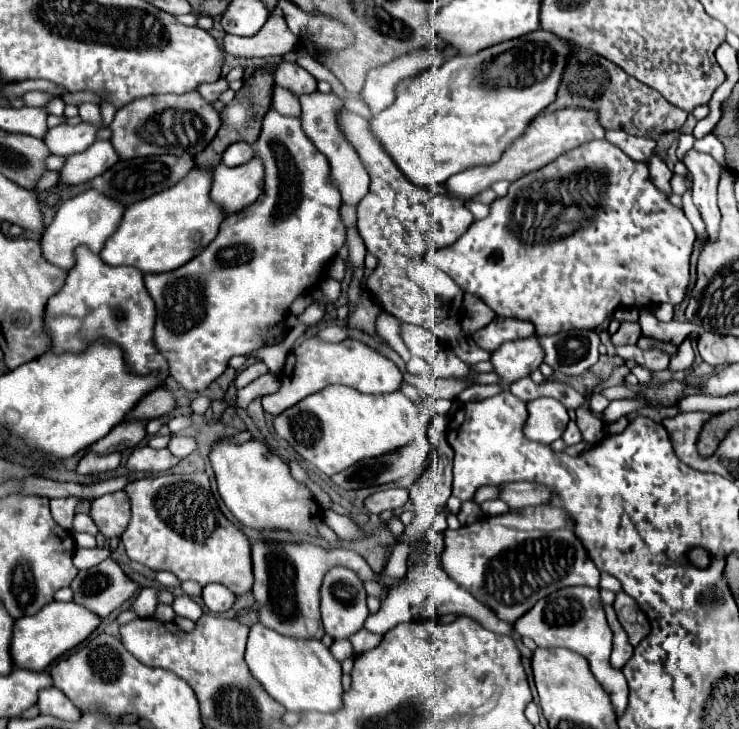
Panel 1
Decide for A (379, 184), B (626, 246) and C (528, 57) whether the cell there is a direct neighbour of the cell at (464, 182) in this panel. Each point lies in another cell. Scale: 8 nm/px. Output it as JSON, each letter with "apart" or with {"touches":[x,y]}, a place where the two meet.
{"A":{"touches":[453,193]},"B":{"touches":[557,157]},"C":{"touches":[503,151]}}

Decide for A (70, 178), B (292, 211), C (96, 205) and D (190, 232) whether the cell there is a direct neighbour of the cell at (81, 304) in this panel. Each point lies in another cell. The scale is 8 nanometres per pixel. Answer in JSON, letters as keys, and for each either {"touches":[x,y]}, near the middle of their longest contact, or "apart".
{"A":"apart","B":{"touches":[154,326]},"C":{"touches":[76,249]},"D":{"touches":[120,265]}}

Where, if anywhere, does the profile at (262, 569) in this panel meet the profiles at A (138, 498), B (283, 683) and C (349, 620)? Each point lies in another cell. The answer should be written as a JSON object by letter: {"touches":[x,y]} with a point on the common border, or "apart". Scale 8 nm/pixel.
{"A":{"touches":[252,568]},"B":{"touches":[284,634]},"C":{"touches":[321,585]}}

